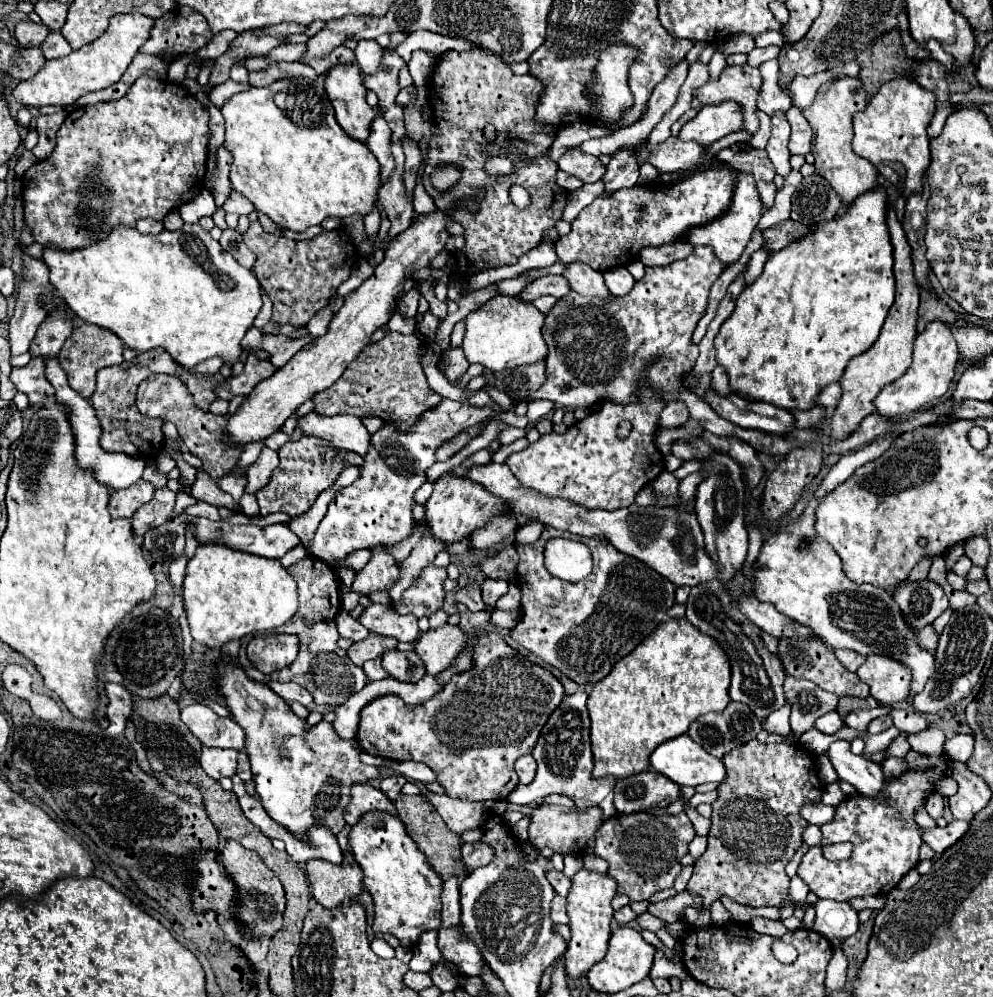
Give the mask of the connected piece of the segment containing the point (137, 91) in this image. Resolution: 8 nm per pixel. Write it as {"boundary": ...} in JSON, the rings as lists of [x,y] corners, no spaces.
{"boundary":[[[141,77],[135,81],[135,85],[131,85],[129,93],[117,101],[109,101],[109,103],[95,103],[89,107],[79,107],[75,111],[71,111],[67,115],[67,119],[63,121],[61,129],[57,131],[57,145],[53,149],[53,153],[43,159],[37,161],[33,167],[29,167],[23,175],[23,209],[25,209],[25,223],[31,227],[33,237],[37,243],[41,245],[51,245],[51,247],[61,247],[65,251],[73,251],[79,247],[87,247],[97,239],[103,239],[105,235],[109,235],[111,227],[123,223],[133,227],[137,223],[137,219],[143,217],[153,217],[153,219],[163,219],[169,211],[179,209],[183,203],[191,201],[195,195],[201,193],[203,189],[203,181],[205,181],[205,163],[207,163],[207,141],[209,141],[209,113],[181,87],[169,81],[157,81],[151,77]]]}

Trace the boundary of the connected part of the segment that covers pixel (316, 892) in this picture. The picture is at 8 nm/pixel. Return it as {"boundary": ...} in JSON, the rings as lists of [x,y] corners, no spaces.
{"boundary":[[[343,851],[343,863],[333,865],[323,859],[311,859],[305,867],[311,885],[311,897],[323,907],[337,907],[343,901],[353,901],[363,891],[363,871],[355,863],[351,851]]]}

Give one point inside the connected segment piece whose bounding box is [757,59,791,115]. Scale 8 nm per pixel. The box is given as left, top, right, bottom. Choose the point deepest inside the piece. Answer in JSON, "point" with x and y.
{"point":[771,98]}

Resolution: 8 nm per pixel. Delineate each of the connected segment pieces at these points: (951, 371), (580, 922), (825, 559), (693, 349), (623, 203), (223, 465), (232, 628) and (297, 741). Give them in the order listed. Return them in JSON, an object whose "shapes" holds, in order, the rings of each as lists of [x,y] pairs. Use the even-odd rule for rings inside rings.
{"shapes":[[[[931,321],[925,331],[921,331],[915,337],[915,347],[913,347],[913,363],[907,369],[903,377],[899,377],[895,383],[887,385],[875,399],[875,407],[879,415],[885,417],[901,417],[901,415],[911,415],[925,407],[931,401],[941,399],[949,383],[955,375],[955,365],[959,361],[959,349],[955,343],[955,337],[951,329],[943,321]]],[[[579,869],[571,877],[571,889],[567,895],[567,913],[569,913],[569,927],[571,927],[571,941],[565,953],[565,971],[569,977],[577,979],[589,971],[603,953],[607,953],[607,943],[611,935],[611,921],[613,921],[613,907],[611,899],[615,897],[615,879],[597,871]]],[[[893,435],[879,437],[873,443],[843,455],[823,477],[821,485],[815,491],[813,501],[809,507],[805,507],[803,515],[785,525],[779,527],[773,535],[769,535],[763,541],[763,547],[759,551],[759,557],[755,561],[755,597],[761,603],[773,603],[779,613],[791,617],[793,621],[801,625],[809,625],[815,629],[815,633],[831,647],[843,647],[853,649],[859,655],[879,653],[889,655],[893,659],[903,661],[911,673],[911,693],[919,693],[931,673],[935,671],[935,659],[929,651],[921,651],[915,641],[915,631],[903,623],[903,617],[899,615],[899,605],[893,601],[891,593],[875,587],[875,585],[857,585],[851,579],[847,579],[843,571],[843,563],[835,549],[815,535],[815,509],[819,501],[829,495],[839,483],[847,481],[853,471],[877,457],[881,457],[889,445],[895,441]]],[[[697,245],[693,247],[691,255],[675,261],[665,267],[647,267],[645,277],[635,283],[635,287],[623,295],[615,297],[613,301],[603,299],[587,299],[575,291],[571,291],[567,297],[559,299],[555,307],[545,317],[543,325],[543,339],[547,341],[549,353],[545,357],[545,383],[529,397],[521,399],[525,403],[549,399],[561,407],[591,407],[601,399],[611,399],[615,403],[631,403],[635,401],[635,389],[637,381],[645,379],[653,389],[657,389],[665,401],[673,401],[679,397],[687,397],[689,393],[683,391],[679,385],[679,375],[685,371],[691,371],[695,365],[695,359],[699,355],[697,345],[691,343],[691,335],[697,327],[697,321],[703,317],[707,309],[707,297],[709,287],[717,277],[723,273],[725,265],[715,259],[713,247]],[[651,359],[657,359],[655,365],[647,367]]],[[[715,163],[715,165],[709,165],[703,171],[691,173],[689,177],[681,179],[673,187],[657,187],[657,185],[643,185],[641,187],[641,185],[635,185],[631,189],[617,191],[611,197],[601,195],[575,217],[575,221],[571,223],[573,225],[571,233],[565,235],[565,237],[559,237],[559,241],[555,243],[557,255],[559,255],[561,263],[565,263],[565,265],[581,261],[581,263],[589,265],[595,271],[625,267],[625,265],[633,263],[633,259],[639,255],[639,251],[643,247],[673,243],[673,241],[681,239],[691,227],[705,225],[709,221],[713,221],[715,217],[719,217],[721,213],[725,213],[727,207],[731,205],[733,189],[735,189],[735,171],[727,165],[717,165]]],[[[171,375],[147,377],[137,391],[137,407],[142,415],[149,418],[161,417],[171,421],[179,429],[179,435],[189,447],[189,451],[203,461],[203,469],[211,475],[211,479],[221,479],[223,473],[229,473],[243,453],[243,447],[229,447],[223,443],[223,427],[227,425],[227,417],[195,409],[191,393],[187,391],[185,383],[177,377]]],[[[203,543],[187,561],[185,607],[193,639],[209,649],[221,649],[231,639],[275,629],[287,623],[297,611],[297,583],[279,559],[239,553],[235,549]]],[[[223,655],[215,657],[213,663],[217,691],[229,707],[231,719],[245,731],[255,789],[269,817],[299,839],[311,825],[325,825],[339,833],[345,825],[343,809],[349,803],[351,783],[377,779],[379,769],[361,763],[353,741],[339,739],[329,723],[321,721],[309,727],[267,685],[249,679],[239,663]]]]}

